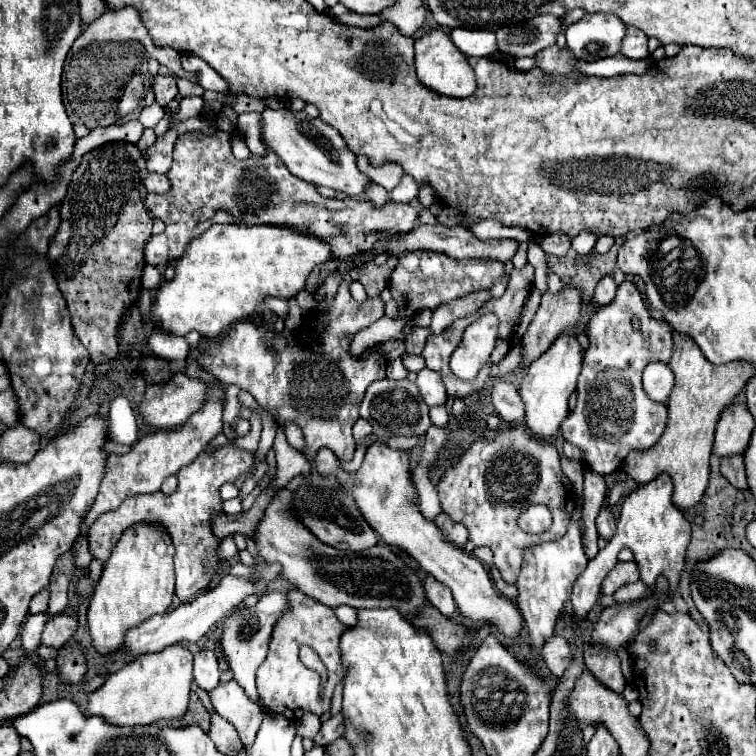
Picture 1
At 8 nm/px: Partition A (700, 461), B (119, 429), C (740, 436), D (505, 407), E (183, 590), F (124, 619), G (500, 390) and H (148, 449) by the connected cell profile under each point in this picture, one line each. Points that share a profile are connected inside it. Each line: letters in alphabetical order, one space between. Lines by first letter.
A
B
C
D G
E
F
H

